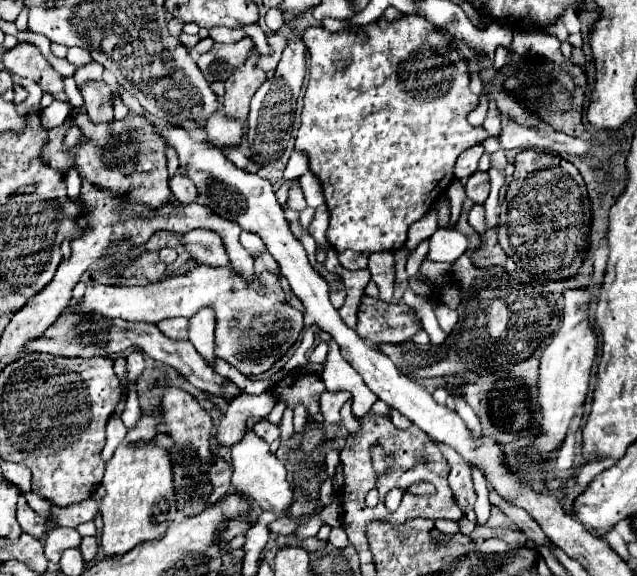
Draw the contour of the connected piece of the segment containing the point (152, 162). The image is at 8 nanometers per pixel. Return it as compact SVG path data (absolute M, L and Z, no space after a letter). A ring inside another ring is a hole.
M71 110L59 128L49 130L47 138L49 140L41 150L41 158L63 176L71 170L71 166L75 166L79 170L79 176L95 188L109 190L117 198L127 198L129 204L145 204L149 210L157 210L173 200L165 158L167 144L155 130L153 122L139 112L129 112L123 120L93 124L85 112ZM73 126L81 130L83 142L75 148L67 148L63 144L63 138Z

